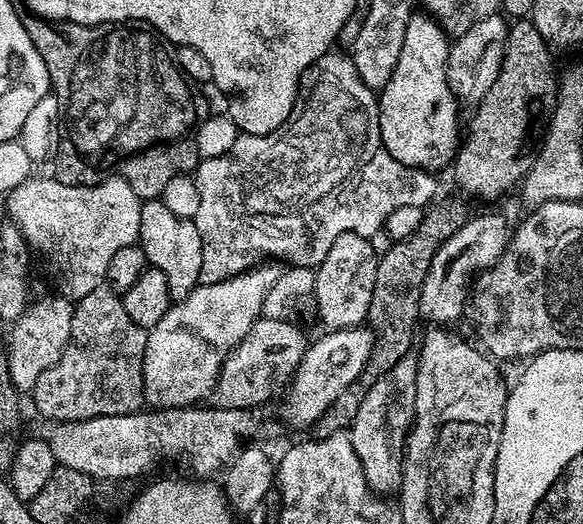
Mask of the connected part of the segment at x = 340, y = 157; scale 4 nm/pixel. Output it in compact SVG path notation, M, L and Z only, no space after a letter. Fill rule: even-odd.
M327 53L320 56L311 65L310 69L303 73L302 80L298 83L298 96L294 98L294 108L292 113L287 116L283 127L278 127L275 131L269 131L267 135L239 134L229 154L211 158L206 163L208 164L207 167L204 168L205 166L203 166L201 168L201 171L203 170L202 176L197 176L196 179L199 189L199 212L192 220L199 229L200 242L203 246L203 264L199 275L202 283L219 283L243 272L248 272L258 267L263 261L269 260L266 259L269 255L274 259L287 259L287 264L295 267L316 269L324 261L324 257L328 257L328 249L332 249L332 241L336 241L336 237L340 237L344 233L369 237L374 231L379 230L379 220L385 221L392 212L400 209L400 205L416 205L425 208L433 200L430 198L438 191L438 183L434 180L435 176L425 169L417 171L405 167L403 163L390 156L388 149L382 144L380 117L378 116L378 95L371 87L364 85L364 81L360 81L360 73L356 73L356 65L349 54L334 54ZM329 203L334 203L330 207L332 214L342 214L342 220L339 221L338 227L330 227L328 220L321 219L318 216L322 211L322 207L328 206Z

